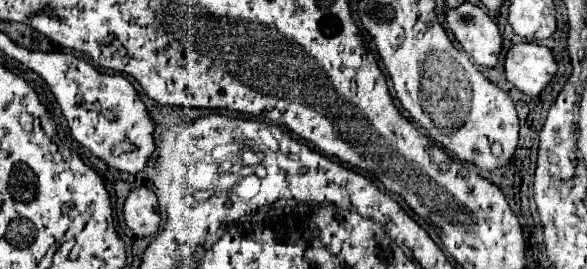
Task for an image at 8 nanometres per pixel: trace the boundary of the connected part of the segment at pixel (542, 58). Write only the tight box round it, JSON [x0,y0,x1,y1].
[505,42,557,96]

